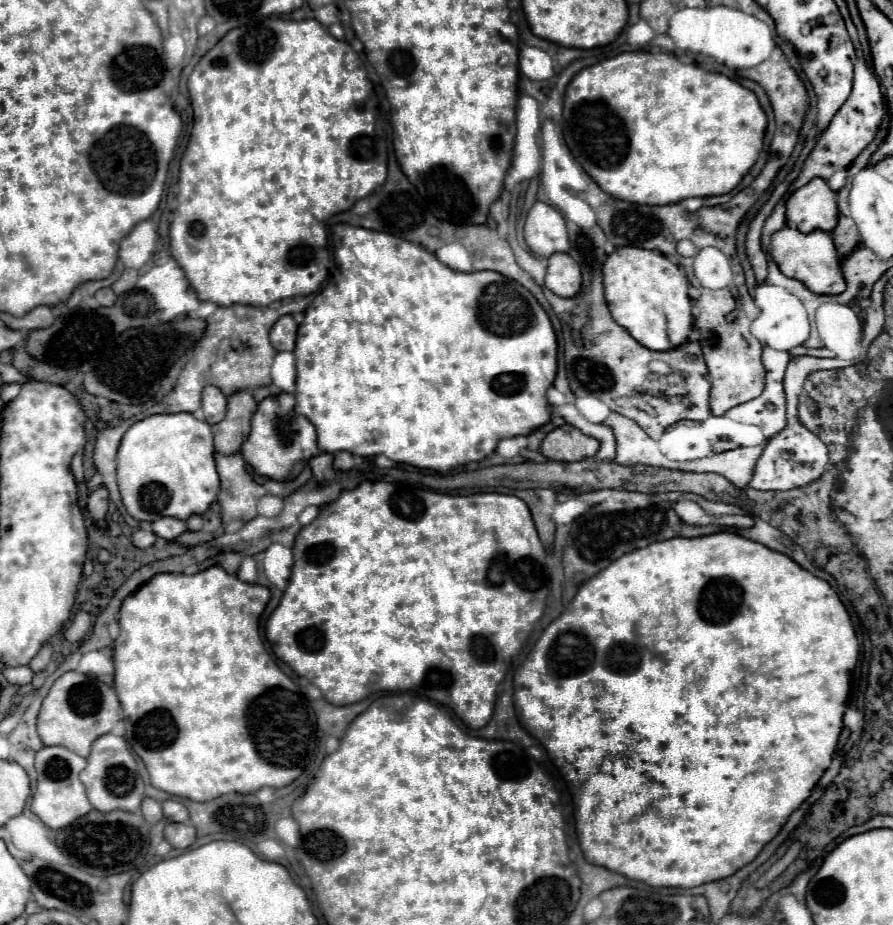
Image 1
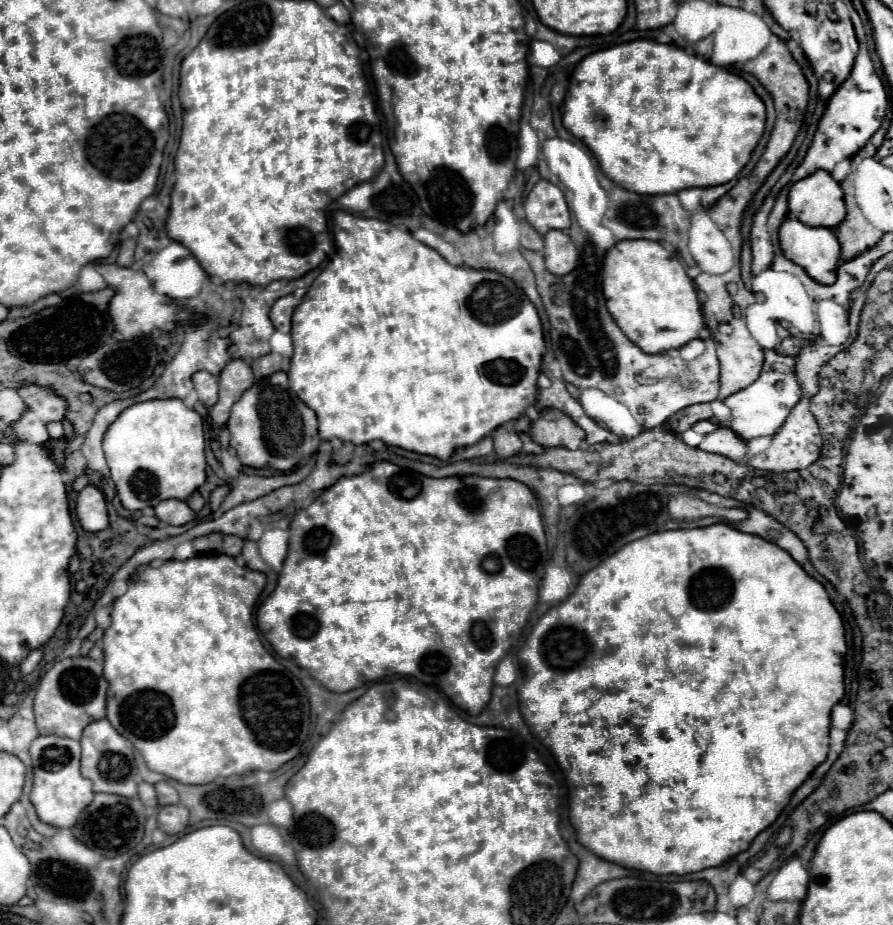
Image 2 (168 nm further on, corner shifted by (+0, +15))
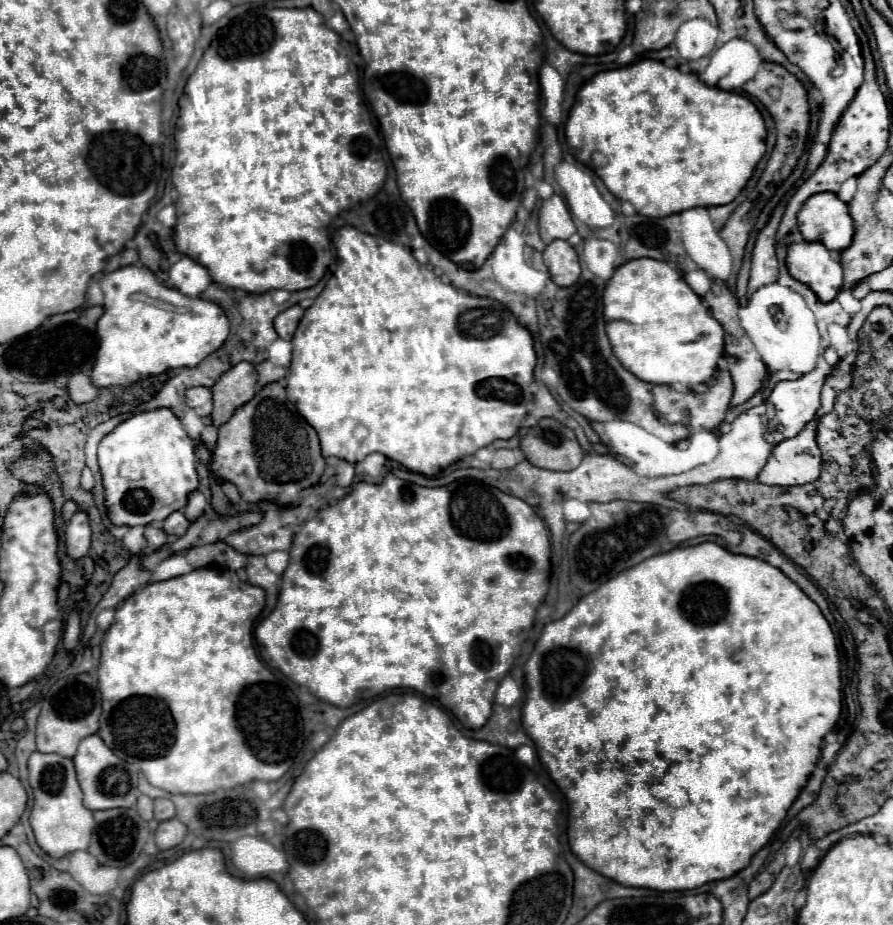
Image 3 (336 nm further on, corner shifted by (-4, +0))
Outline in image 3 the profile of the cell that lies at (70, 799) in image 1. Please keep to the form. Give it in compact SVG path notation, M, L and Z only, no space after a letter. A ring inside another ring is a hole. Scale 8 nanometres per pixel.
M34 751L28 759L28 783L34 797L30 825L38 847L54 859L60 859L72 851L86 851L94 829L94 817L92 811L82 805L82 791L72 767L72 759Z

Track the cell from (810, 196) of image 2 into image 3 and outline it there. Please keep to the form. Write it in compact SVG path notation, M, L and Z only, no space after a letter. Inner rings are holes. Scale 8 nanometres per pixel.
M816 193L806 199L798 213L798 225L804 241L822 241L828 251L842 253L854 237L848 205L834 193Z

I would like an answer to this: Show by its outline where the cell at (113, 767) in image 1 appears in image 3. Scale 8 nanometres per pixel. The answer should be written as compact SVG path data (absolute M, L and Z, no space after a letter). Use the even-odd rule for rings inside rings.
M90 735L88 739L82 739L72 761L76 767L78 783L84 793L84 805L90 811L136 805L136 799L140 795L138 775L132 775L132 767L128 763L124 763L122 759L116 759L116 755L112 755L112 751L108 751L108 747L104 747L104 741L98 735Z

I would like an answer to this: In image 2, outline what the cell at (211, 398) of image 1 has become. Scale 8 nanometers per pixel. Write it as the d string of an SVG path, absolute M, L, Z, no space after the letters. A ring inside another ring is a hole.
M196 372L192 376L194 380L194 388L200 396L200 402L206 408L212 408L218 402L218 378L212 376L210 372Z

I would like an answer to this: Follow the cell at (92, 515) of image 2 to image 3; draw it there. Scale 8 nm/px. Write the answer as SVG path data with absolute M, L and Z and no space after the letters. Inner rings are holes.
M78 511L68 527L66 527L66 535L64 535L64 543L66 543L66 553L70 559L80 559L88 553L90 549L90 523L88 523L88 515L84 511Z

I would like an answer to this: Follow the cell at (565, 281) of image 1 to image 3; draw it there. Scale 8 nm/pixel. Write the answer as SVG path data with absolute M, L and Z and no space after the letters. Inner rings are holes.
M556 239L542 251L550 277L560 287L570 287L580 277L580 263L574 247L568 241Z

